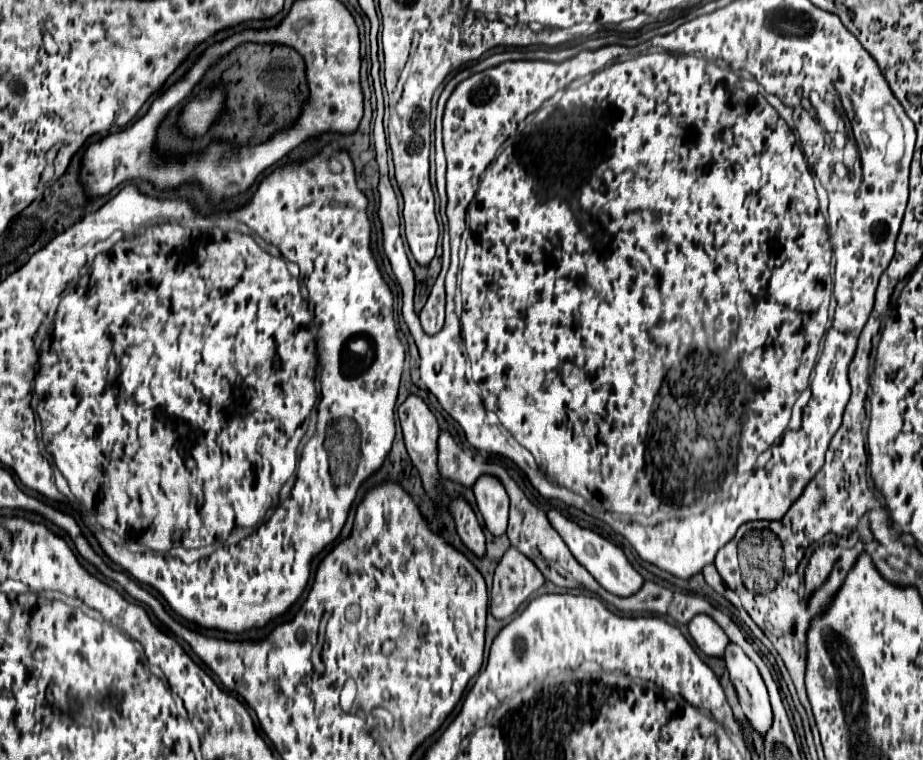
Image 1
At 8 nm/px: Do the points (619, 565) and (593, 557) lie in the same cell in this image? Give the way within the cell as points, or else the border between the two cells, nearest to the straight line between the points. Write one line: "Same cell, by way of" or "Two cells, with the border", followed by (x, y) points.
Same cell, by way of (606, 556), (595, 562)

